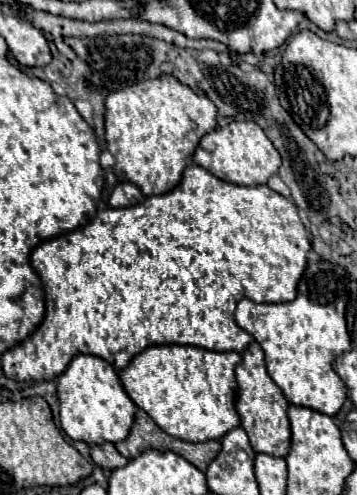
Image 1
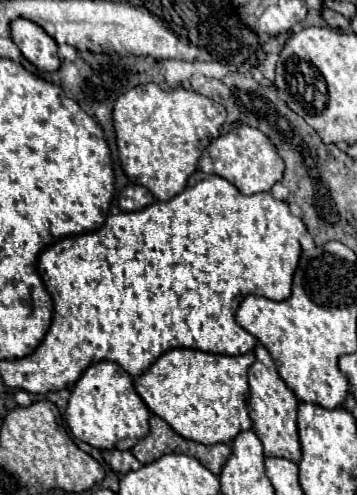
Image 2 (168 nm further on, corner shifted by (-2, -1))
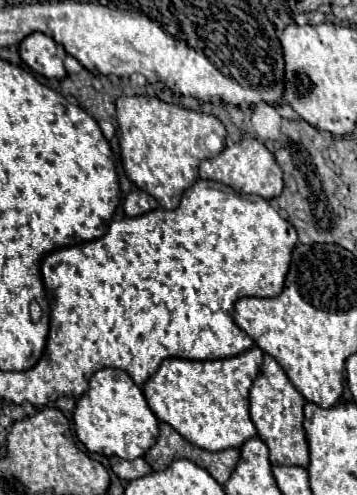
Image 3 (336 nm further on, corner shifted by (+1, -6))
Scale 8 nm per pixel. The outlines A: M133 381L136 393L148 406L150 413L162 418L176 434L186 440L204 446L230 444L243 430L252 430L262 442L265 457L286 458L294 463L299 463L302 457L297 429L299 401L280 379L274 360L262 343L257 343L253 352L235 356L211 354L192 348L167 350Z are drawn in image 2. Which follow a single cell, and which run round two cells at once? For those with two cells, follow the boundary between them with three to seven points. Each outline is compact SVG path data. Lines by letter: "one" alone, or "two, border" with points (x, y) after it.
A: two, border (253, 352), (255, 360), (246, 374), (246, 407), (252, 424), (251, 429)

